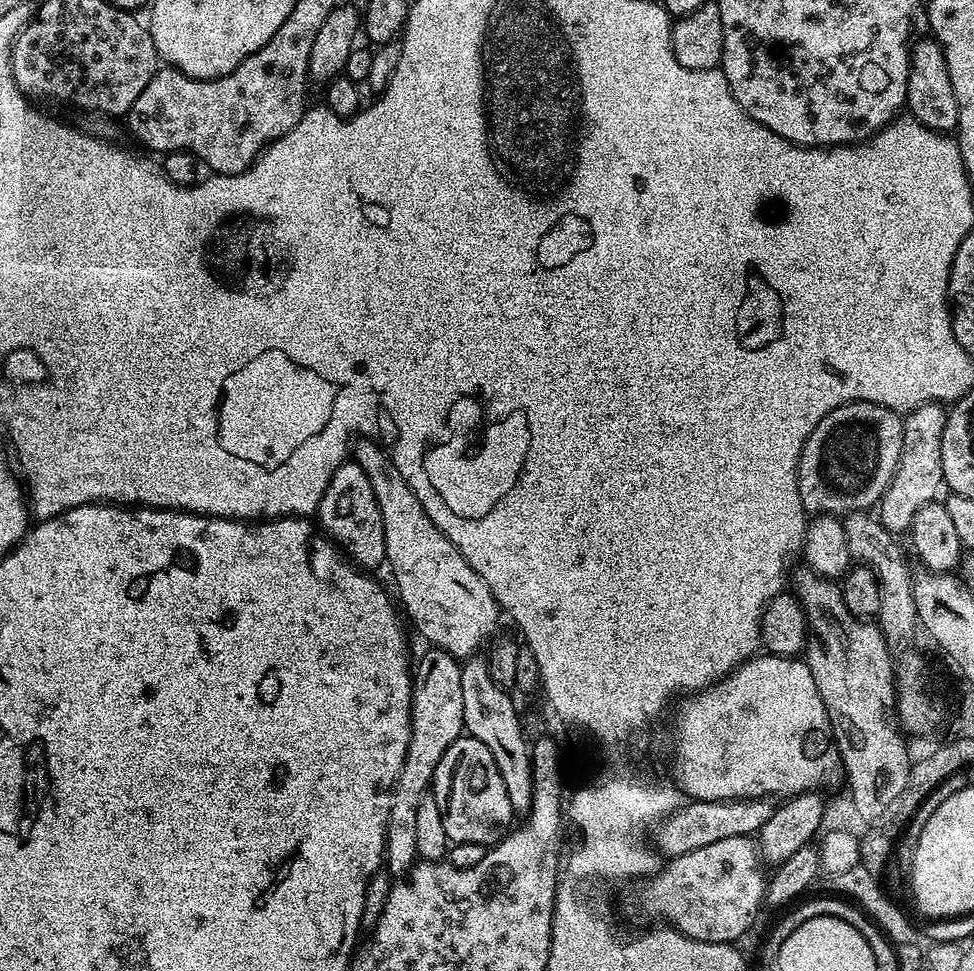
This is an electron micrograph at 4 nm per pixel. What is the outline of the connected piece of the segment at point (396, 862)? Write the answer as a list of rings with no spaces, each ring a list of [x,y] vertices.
[[[429,647],[427,651],[428,653],[417,664],[416,661],[414,664],[414,689],[412,691],[414,719],[410,730],[410,746],[406,762],[402,762],[402,770],[392,788],[390,818],[386,824],[383,867],[393,878],[407,876],[412,865],[417,863],[418,805],[422,803],[424,796],[429,795],[432,779],[438,770],[438,762],[442,762],[442,754],[450,750],[450,746],[459,736],[465,735],[462,718],[461,661],[441,648]]]

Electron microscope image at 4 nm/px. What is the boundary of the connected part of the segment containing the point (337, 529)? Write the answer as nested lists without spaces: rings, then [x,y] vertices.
[[[345,462],[338,466],[338,470],[334,470],[334,478],[330,478],[330,486],[326,486],[326,494],[322,494],[320,499],[319,516],[319,527],[361,569],[376,570],[372,568],[385,563],[386,534],[382,528],[382,510],[378,510],[374,489],[362,466],[355,462]]]

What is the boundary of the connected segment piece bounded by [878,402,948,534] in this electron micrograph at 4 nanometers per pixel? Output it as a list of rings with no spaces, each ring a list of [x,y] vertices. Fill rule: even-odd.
[[[929,402],[918,406],[903,417],[902,454],[900,465],[892,475],[890,486],[878,505],[878,519],[893,534],[907,533],[914,522],[914,514],[933,503],[945,487],[942,474],[942,434],[946,430],[948,414],[945,405]]]

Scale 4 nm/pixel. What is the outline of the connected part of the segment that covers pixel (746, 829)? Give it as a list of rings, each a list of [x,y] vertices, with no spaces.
[[[768,798],[684,802],[676,811],[671,812],[669,816],[664,817],[655,825],[650,840],[661,857],[671,858],[690,854],[690,850],[702,850],[702,846],[711,846],[712,843],[723,842],[726,838],[739,836],[752,838],[759,833],[762,826],[766,826],[773,807],[773,801]]]

